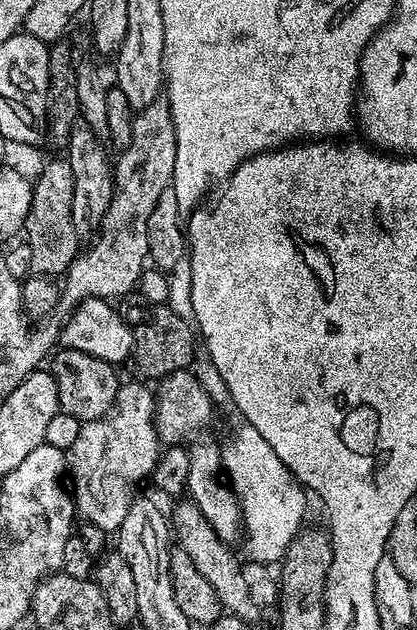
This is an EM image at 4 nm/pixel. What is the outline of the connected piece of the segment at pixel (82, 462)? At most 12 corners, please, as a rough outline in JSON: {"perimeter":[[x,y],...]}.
{"perimeter":[[119,385],[68,451],[83,523],[117,532],[160,453],[154,395]]}

